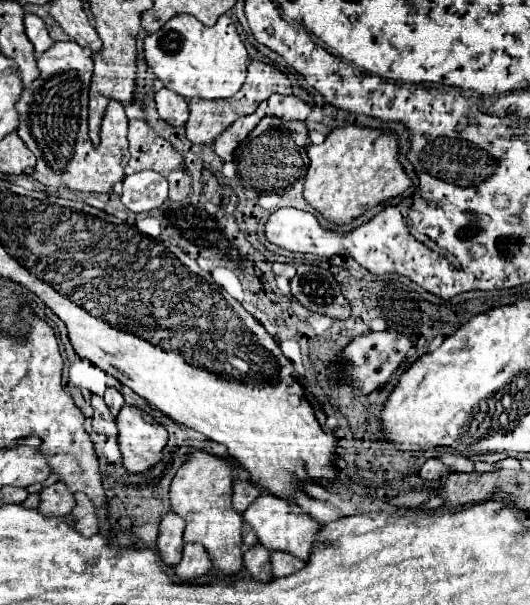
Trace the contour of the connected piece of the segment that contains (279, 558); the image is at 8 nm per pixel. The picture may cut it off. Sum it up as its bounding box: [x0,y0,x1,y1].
[269,552,305,578]

